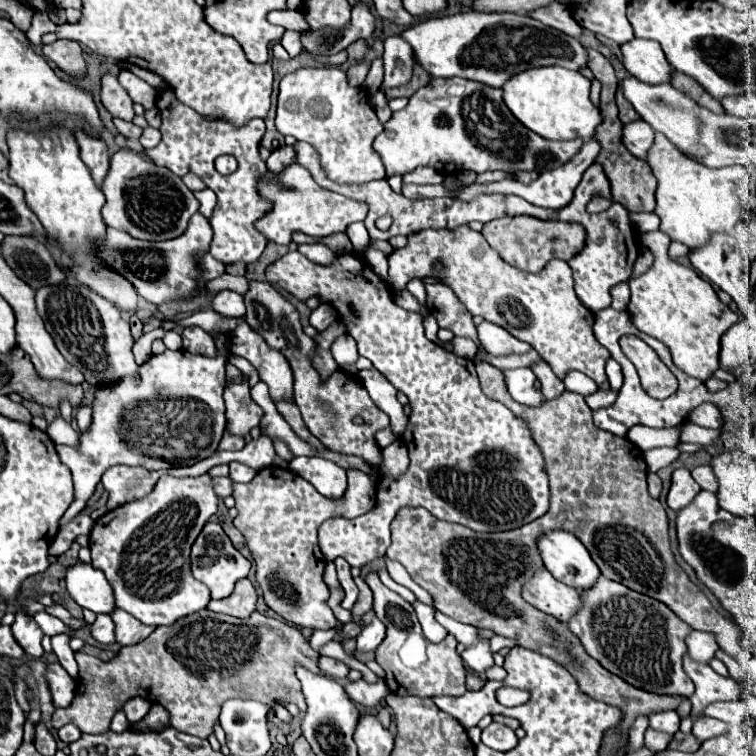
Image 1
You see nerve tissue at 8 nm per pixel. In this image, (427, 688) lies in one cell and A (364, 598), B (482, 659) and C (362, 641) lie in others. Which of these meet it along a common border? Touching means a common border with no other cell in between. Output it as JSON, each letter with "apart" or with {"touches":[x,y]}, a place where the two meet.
{"A":{"touches":[371,592]},"B":{"touches":[462,662]},"C":{"touches":[385,632]}}

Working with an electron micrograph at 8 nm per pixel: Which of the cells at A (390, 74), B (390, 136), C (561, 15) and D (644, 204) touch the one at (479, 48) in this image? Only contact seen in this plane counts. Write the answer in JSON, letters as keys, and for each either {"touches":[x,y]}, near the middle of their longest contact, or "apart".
{"A":{"touches":[409,46]},"B":{"touches":[467,79]},"C":{"touches":[553,27]},"D":{"touches":[586,56]}}

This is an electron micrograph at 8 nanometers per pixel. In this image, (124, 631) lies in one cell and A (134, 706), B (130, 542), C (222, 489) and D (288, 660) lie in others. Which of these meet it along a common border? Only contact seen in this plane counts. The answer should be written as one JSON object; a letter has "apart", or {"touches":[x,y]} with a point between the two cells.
{"A":"apart","B":{"touches":[135,617]},"C":"apart","D":{"touches":[140,640]}}

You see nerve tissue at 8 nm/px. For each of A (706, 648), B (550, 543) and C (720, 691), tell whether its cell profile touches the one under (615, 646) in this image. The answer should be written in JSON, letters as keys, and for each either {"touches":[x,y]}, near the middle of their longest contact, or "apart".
{"A":{"touches":[685,643]},"B":{"touches":[593,585]},"C":{"touches":[688,675]}}

